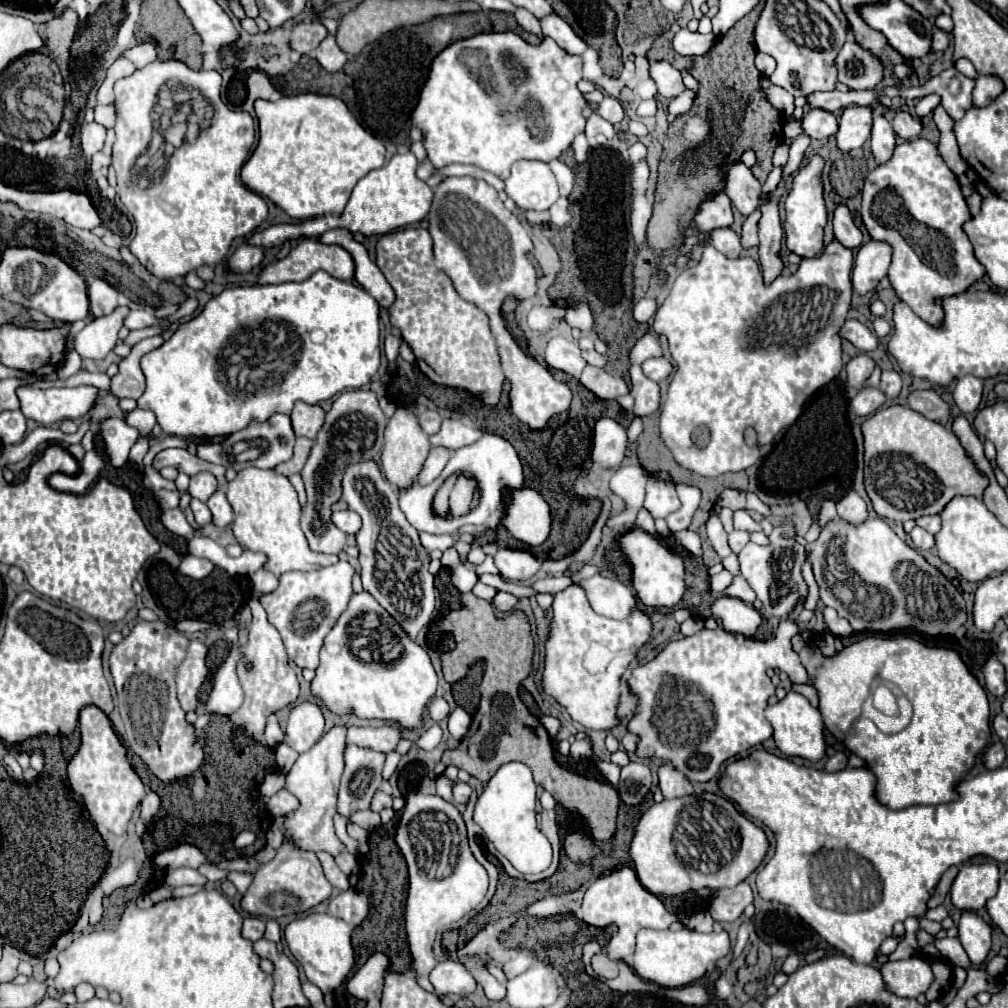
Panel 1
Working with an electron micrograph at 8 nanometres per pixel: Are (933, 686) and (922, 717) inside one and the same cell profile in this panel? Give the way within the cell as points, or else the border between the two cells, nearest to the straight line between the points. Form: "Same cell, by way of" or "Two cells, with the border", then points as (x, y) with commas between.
Same cell, by way of (924, 699)

